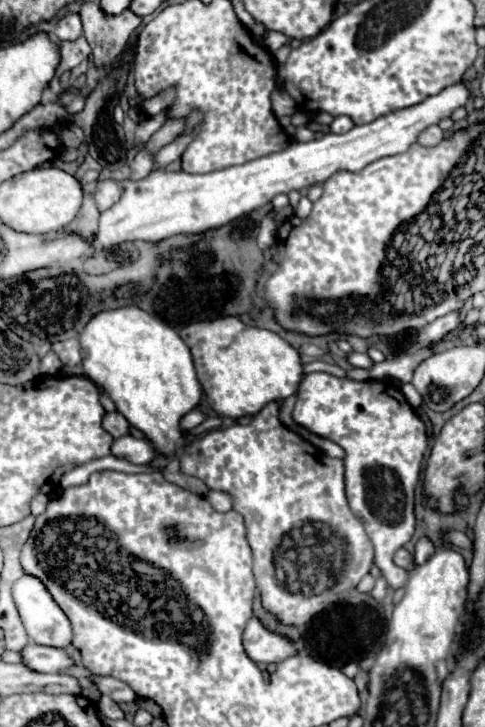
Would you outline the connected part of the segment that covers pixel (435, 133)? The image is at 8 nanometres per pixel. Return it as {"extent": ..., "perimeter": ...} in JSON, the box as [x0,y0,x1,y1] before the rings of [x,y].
{"extent":[418,125,444,147],"perimeter":[[[432,125],[432,127],[428,127],[424,133],[420,133],[418,143],[424,145],[424,147],[434,147],[434,145],[438,145],[442,139],[444,139],[444,131],[442,131],[438,125]]]}

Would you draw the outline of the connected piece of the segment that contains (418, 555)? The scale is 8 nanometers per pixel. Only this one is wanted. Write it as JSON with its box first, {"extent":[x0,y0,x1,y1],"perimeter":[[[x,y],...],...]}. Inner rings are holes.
{"extent":[414,539,434,565],"perimeter":[[[420,539],[416,543],[416,551],[414,551],[414,563],[416,565],[424,565],[434,553],[434,545],[428,539]]]}

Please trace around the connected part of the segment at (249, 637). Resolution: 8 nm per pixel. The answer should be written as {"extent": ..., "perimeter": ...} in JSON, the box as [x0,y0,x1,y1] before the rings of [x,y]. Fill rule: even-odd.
{"extent":[242,617,300,663],"perimeter":[[[252,617],[248,621],[242,641],[248,657],[252,657],[256,663],[280,663],[300,653],[296,641],[266,629],[258,617]]]}

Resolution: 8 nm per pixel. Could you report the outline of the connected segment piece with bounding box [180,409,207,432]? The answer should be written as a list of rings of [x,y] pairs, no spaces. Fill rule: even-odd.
[[[194,409],[181,419],[180,426],[187,432],[201,424],[206,418],[202,411]]]

